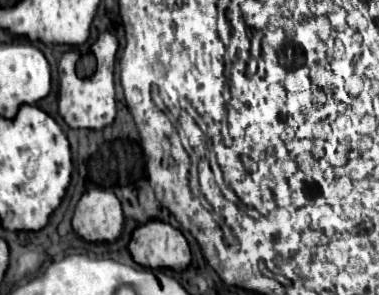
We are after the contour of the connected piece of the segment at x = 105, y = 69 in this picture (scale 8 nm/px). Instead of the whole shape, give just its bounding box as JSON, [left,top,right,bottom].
[59,32,117,130]

